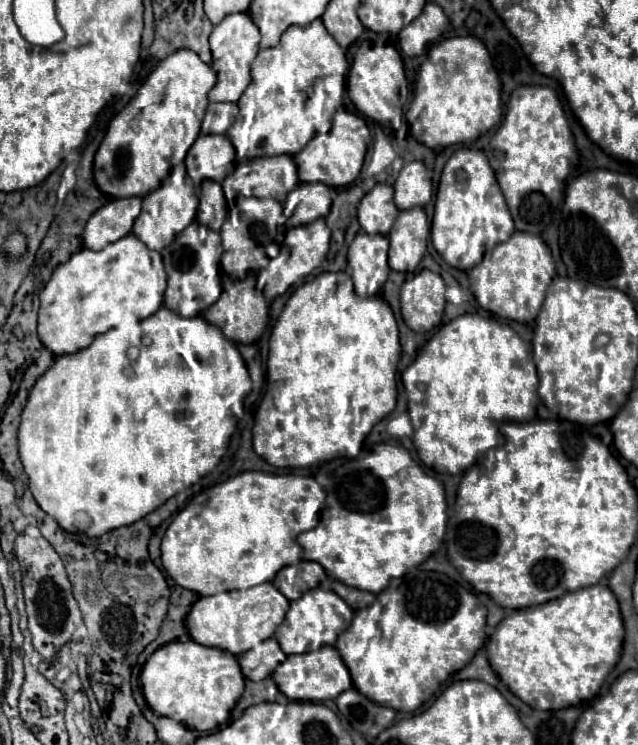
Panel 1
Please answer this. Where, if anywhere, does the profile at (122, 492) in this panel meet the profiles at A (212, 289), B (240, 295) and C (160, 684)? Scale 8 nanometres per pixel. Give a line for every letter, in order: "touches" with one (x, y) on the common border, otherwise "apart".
A: touches (180, 314)
B: touches (218, 327)
C: apart

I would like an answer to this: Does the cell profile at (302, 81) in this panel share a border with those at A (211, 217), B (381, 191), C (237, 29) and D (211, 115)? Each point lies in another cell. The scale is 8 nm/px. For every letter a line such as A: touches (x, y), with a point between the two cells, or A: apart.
A: apart
B: apart
C: touches (250, 75)
D: touches (236, 118)

